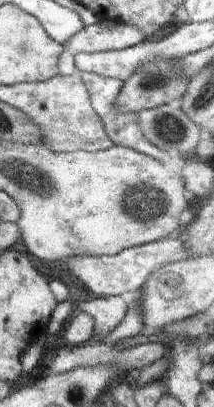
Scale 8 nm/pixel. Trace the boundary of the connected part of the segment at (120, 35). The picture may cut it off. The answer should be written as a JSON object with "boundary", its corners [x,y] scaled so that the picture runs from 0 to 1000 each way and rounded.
{"boundary":[[[542,54],[528,69],[477,57],[379,61],[350,88],[294,111],[336,135],[350,130],[463,130],[472,125],[561,125],[682,98],[673,79],[607,59]]]}

